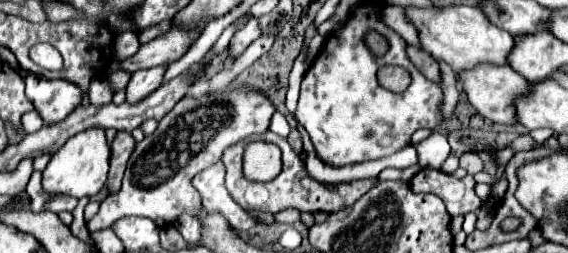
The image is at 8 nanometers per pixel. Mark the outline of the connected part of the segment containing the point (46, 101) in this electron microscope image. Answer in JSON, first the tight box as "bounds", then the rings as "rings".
{"bounds":[24,73,82,125],"rings":[[[24,73],[24,83],[28,99],[34,103],[34,109],[42,115],[46,125],[66,119],[66,115],[82,103],[82,93],[66,79],[50,81],[34,73]]]}

